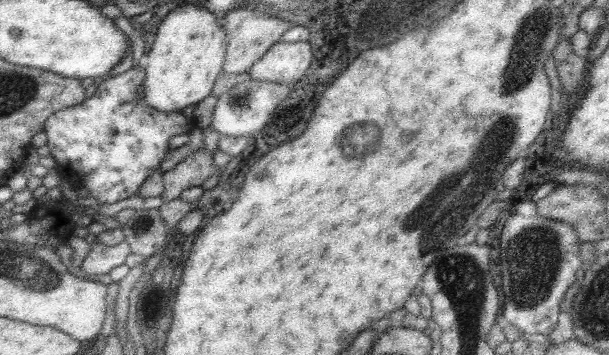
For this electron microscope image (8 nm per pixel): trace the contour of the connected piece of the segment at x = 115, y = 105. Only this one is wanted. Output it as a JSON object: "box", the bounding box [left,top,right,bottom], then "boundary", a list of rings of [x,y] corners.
{"box":[43,63,191,205],"boundary":[[[139,63],[128,71],[109,77],[97,85],[91,97],[84,98],[78,105],[59,109],[49,115],[43,123],[46,146],[56,161],[56,172],[68,179],[71,188],[86,187],[88,196],[96,198],[100,205],[116,203],[130,198],[140,188],[140,183],[156,169],[169,150],[170,137],[185,133],[191,128],[187,111],[161,112],[146,103],[144,98],[137,99],[136,90],[143,88],[145,66]]]}

